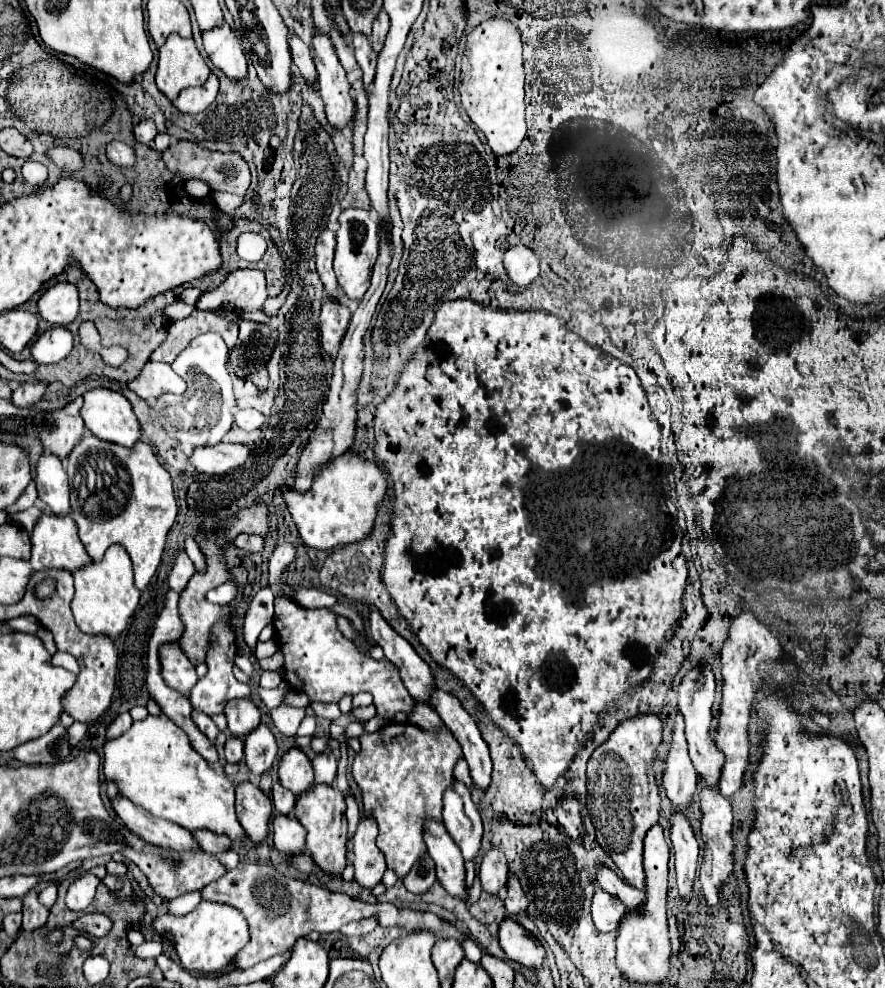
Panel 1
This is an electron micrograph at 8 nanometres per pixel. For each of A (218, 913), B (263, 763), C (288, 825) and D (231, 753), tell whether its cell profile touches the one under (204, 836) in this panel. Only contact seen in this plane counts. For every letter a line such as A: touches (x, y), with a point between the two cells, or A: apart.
A: apart
B: apart
C: apart
D: apart

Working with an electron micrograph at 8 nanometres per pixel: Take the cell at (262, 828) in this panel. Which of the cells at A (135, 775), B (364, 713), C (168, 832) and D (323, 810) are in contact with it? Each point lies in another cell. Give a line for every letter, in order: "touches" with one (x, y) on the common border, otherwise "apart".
A: touches (236, 813)
B: apart
C: apart
D: apart

